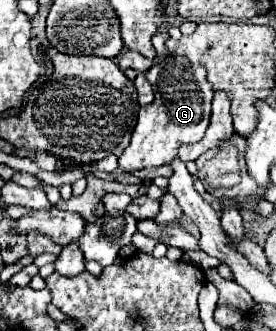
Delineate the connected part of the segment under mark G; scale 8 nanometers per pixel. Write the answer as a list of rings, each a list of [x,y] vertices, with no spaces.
[[[167,56],[163,62],[153,64],[145,76],[155,90],[155,100],[151,106],[139,110],[131,144],[125,148],[125,154],[119,160],[123,172],[169,164],[177,156],[181,144],[199,142],[209,126],[213,86],[209,86],[205,66],[191,64],[181,56]]]

